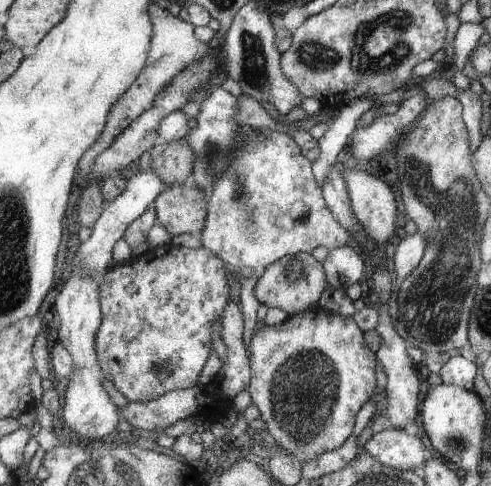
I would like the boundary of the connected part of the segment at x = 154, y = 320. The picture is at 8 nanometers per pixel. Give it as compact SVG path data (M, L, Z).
M168 242L160 247L148 248L141 255L132 256L125 262L114 264L101 277L100 302L104 320L97 334L99 363L105 372L106 378L110 379L129 398L130 402L147 403L170 391L191 389L198 385L200 372L202 372L204 364L208 362L208 358L212 356L212 352L215 351L214 323L223 318L226 307L230 303L230 284L228 284L226 278L227 274L224 261L217 254L214 254L213 250L204 246L189 249Z

